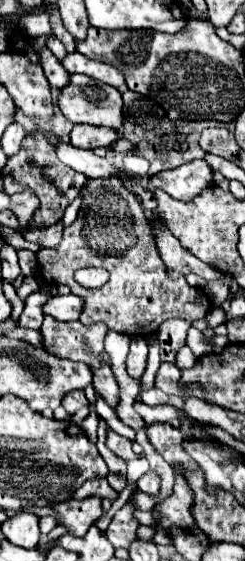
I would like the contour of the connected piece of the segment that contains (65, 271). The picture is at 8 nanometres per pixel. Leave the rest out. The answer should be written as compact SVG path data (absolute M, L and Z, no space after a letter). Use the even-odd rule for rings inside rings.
M117 175L87 179L81 189L81 197L83 207L79 209L79 217L73 225L65 227L63 239L57 247L37 253L37 263L39 277L45 283L63 283L75 295L85 299L79 318L84 325L101 321L113 331L149 339L167 319L205 319L211 309L209 297L205 297L203 289L191 287L185 277L171 279L167 275L141 203ZM81 267L103 267L109 271L111 279L99 289L81 287L73 277L73 273Z

